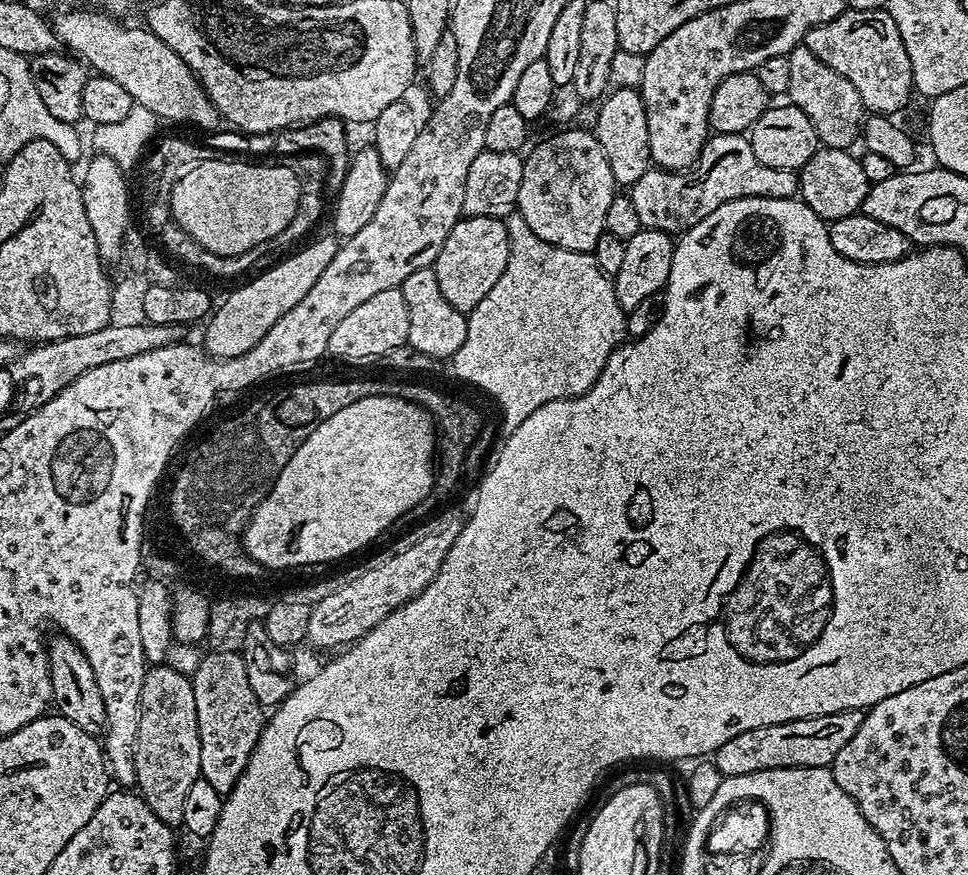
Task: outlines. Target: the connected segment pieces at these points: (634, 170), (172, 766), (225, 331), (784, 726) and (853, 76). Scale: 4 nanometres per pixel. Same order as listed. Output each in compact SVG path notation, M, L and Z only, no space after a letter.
M613 87L599 101L600 109L596 112L594 131L598 138L598 146L606 154L606 162L610 162L610 174L614 174L617 185L631 186L653 167L650 154L650 129L646 126L646 110L636 88Z
M151 665L143 678L135 785L154 814L173 828L183 825L183 803L190 786L201 777L200 752L201 738L191 679L168 665Z
M329 234L313 244L306 245L305 248L297 247L297 252L286 257L281 264L258 273L256 277L253 275L245 279L241 283L245 284L234 289L221 304L219 301L218 307L207 317L208 329L205 330L202 341L204 351L210 356L229 360L258 346L266 330L270 330L270 326L274 326L274 322L278 322L278 318L282 318L286 310L294 310L294 306L298 306L298 302L302 302L302 298L310 294L310 286L314 286L314 282L322 278L322 270L330 266L337 247L337 237Z
M859 708L829 716L802 718L790 722L778 722L770 726L758 726L758 730L746 730L722 746L714 754L721 777L758 774L762 770L786 770L787 768L826 768L838 758L838 750L858 734L864 712Z
M884 8L845 10L838 18L811 28L803 45L854 86L869 113L896 114L892 112L902 111L914 96L910 57L894 19Z

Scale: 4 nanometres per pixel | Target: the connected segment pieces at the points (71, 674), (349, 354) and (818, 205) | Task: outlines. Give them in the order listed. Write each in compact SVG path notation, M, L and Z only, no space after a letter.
M56 634L46 644L48 649L48 669L52 679L52 704L59 715L64 716L78 730L86 730L86 734L100 738L108 731L106 702L102 698L102 690L98 690L98 678L94 678L94 666L86 658L86 654L69 636Z
M400 288L381 290L374 298L362 302L355 310L350 310L338 326L334 326L334 334L330 334L327 355L337 356L340 360L372 360L379 361L380 356L408 343L410 334L410 310L406 310L406 298L402 298Z
M817 147L815 154L811 156L803 168L799 169L800 190L799 199L804 199L804 204L816 216L821 216L824 222L831 222L838 218L846 218L861 211L864 207L864 199L870 187L866 178L866 170L862 170L859 159L847 148Z

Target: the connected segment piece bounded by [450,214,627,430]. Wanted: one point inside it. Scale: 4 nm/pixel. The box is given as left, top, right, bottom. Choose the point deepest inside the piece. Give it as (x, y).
(545, 332)

